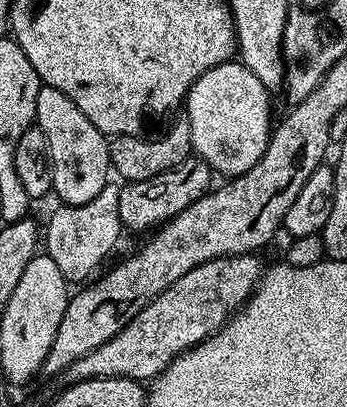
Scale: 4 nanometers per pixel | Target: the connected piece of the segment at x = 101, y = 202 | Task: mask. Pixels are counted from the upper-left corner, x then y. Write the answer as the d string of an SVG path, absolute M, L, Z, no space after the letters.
M115 181L106 183L99 197L93 198L86 205L58 206L59 209L49 219L45 251L55 261L55 265L68 282L81 283L88 280L92 276L91 271L114 247L119 233L122 234L123 228L118 211L118 195L122 186L118 182L115 183Z

